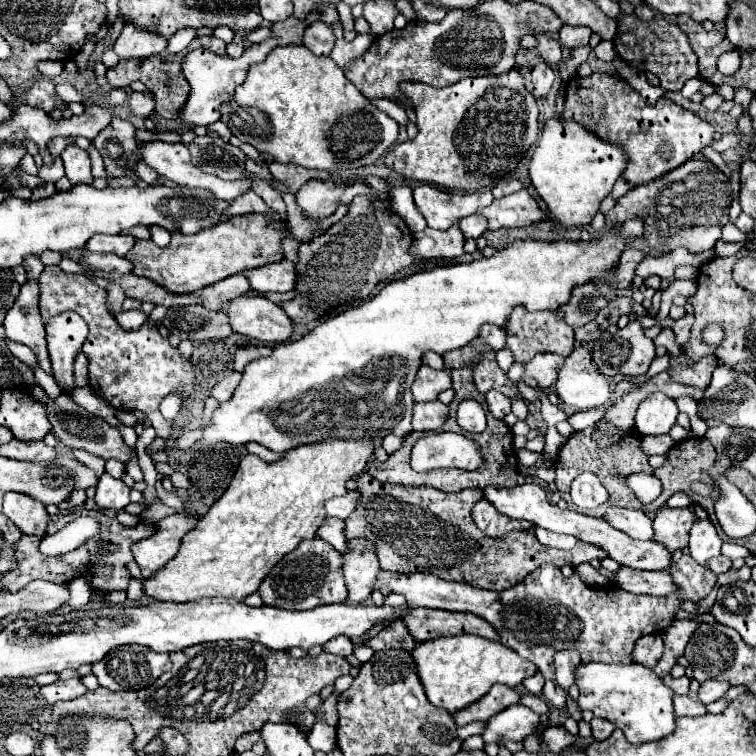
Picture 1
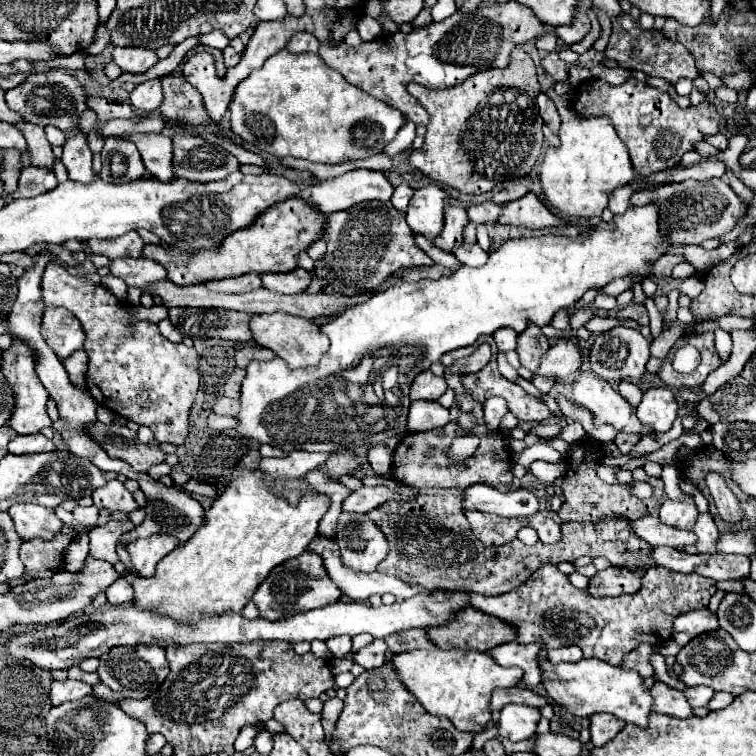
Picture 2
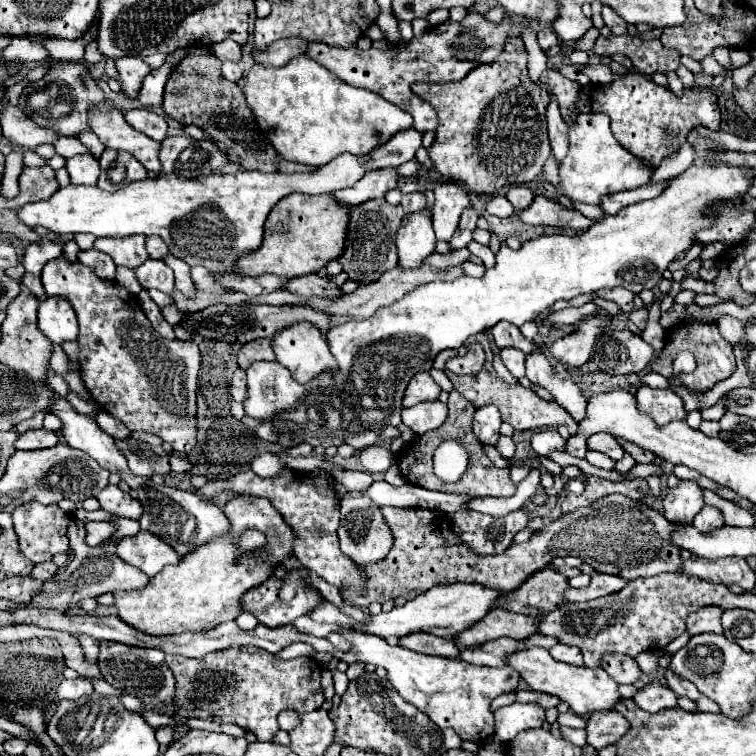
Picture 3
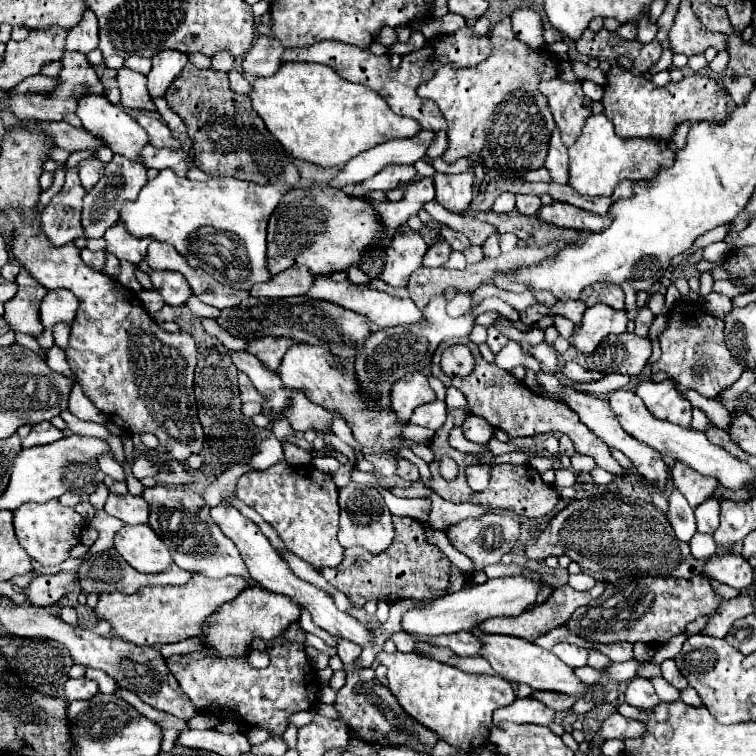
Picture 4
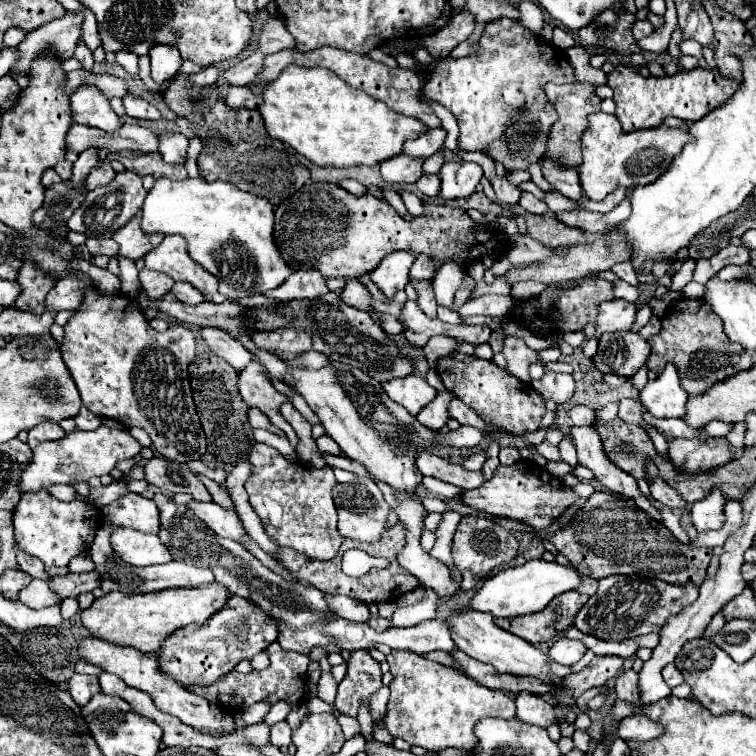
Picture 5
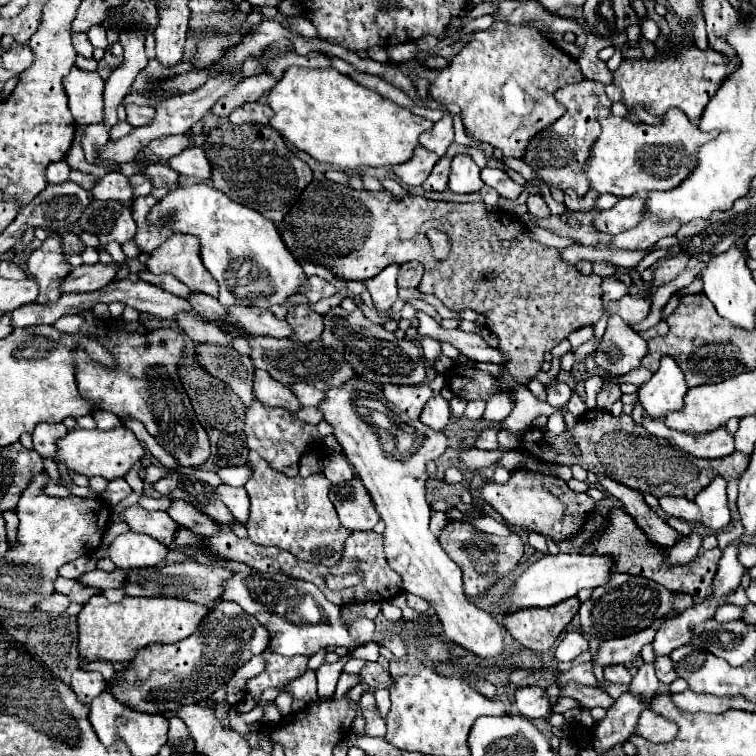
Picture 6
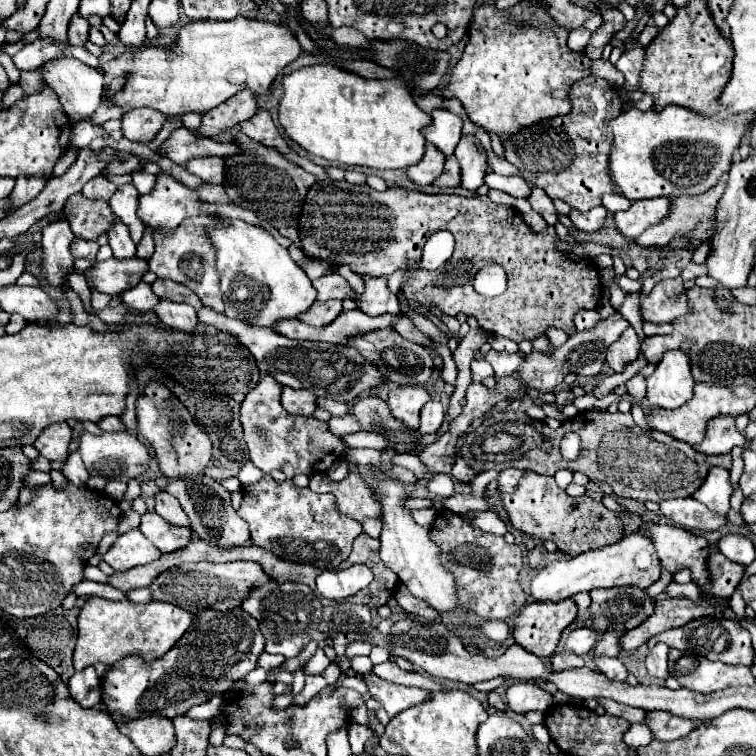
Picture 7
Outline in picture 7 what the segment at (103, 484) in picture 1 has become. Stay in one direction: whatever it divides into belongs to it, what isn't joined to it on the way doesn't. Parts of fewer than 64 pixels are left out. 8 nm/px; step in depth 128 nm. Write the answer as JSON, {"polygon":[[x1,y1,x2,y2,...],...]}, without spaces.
{"polygon":[[146,512,142,516,140,532,144,536,148,536,148,540,162,554,170,554,170,552,176,552,180,548,186,548,190,544,190,538,192,538,190,528,186,528,186,526,172,526,162,516,158,516,156,512]]}

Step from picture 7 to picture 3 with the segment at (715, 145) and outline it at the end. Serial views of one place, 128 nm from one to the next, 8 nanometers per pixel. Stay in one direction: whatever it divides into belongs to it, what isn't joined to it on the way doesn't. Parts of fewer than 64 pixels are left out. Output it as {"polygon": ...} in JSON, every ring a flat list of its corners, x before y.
{"polygon":[[580,114,576,118,576,124,572,124,570,150,568,156,560,162,562,188,568,198,584,204,598,204,600,196,604,194,632,190,648,184,652,172,652,166,618,144,618,140,610,132,610,120,606,114]]}

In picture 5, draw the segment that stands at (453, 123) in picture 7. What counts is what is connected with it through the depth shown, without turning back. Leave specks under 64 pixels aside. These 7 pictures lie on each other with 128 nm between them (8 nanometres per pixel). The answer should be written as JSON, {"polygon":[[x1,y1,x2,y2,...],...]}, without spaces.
{"polygon":[[436,128,436,130,428,130,422,136,418,136,416,140,410,140,404,146,404,154,408,156,420,156,420,158,428,158,434,152,438,152,444,144,446,138,446,130,444,128]]}

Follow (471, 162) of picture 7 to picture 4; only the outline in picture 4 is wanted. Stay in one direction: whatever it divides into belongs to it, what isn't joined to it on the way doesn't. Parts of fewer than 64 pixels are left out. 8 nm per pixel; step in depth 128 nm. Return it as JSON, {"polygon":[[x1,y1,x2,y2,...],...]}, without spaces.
{"polygon":[[474,170,462,174,434,174,436,182,436,202,444,208,454,208,462,212,472,202,472,188,474,188]]}

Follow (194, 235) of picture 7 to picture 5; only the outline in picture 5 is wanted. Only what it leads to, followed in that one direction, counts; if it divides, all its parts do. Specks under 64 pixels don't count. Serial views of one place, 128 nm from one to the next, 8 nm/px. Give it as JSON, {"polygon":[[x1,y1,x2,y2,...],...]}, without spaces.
{"polygon":[[164,236,162,244,144,256,144,262,146,262,148,270,164,272,178,282,192,284,194,288,204,292,208,302,220,304,226,300,218,292,216,276,212,276,208,270,200,268,200,264,196,264,190,258,186,240,182,236]]}

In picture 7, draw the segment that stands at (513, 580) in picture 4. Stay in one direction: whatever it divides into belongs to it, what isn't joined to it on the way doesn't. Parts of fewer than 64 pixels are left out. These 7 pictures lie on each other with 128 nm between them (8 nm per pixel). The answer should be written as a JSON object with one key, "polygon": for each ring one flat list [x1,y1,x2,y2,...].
{"polygon":[[638,528,636,532,628,534,620,542,614,542,596,550,588,550,576,558,562,558,562,560,550,562,532,580,532,596,540,602,544,600,560,602,578,592,590,592,594,588,624,588,624,586,648,588,660,578,660,572,662,572,662,566,654,544]]}

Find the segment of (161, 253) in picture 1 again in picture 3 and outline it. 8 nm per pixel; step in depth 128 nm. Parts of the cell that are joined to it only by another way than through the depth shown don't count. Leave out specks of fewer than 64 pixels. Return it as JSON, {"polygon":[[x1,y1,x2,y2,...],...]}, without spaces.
{"polygon":[[290,194,272,208,266,222,272,222,272,226,266,226,262,246,240,260,240,274,262,276,270,272,284,278,296,278,302,274,316,274,330,260,342,256,346,246,350,208,336,202,332,194]]}

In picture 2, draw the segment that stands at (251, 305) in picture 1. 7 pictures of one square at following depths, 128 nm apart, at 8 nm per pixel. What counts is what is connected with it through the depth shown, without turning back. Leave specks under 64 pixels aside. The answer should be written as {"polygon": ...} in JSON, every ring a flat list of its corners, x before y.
{"polygon":[[282,312,258,314,252,316,250,328,254,332,254,342,264,348,270,348,278,358,282,358,288,364,288,368,318,366,320,358,328,350,328,338,320,332,320,326,314,324,312,320,304,320,292,314,282,314]]}

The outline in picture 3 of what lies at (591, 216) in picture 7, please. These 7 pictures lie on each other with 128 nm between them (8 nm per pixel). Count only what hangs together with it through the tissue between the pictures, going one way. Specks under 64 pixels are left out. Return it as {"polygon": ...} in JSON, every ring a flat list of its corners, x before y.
{"polygon":[[552,102,552,104,548,106,546,120,548,120,548,132,550,132,552,154,554,154,554,158,556,158,556,164,560,164,560,160,562,160,562,158,566,156,566,152,568,152,568,126,564,124,556,102]]}

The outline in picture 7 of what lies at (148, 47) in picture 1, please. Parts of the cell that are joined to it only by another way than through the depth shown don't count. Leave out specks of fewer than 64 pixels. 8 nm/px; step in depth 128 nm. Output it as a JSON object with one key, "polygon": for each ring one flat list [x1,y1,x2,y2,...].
{"polygon":[[136,108,132,112,128,112,122,118,122,132,124,138,132,140,132,142,140,142,140,144,148,144,156,138,156,134,160,132,162,124,166,116,150,110,150,108]]}

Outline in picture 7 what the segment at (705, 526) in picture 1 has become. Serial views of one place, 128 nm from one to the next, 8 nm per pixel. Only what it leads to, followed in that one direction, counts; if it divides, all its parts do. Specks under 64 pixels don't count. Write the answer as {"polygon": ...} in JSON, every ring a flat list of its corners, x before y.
{"polygon":[[712,466,708,470,708,476,704,478,700,490,694,492,694,498,702,504,706,504,710,510,726,516,726,512,730,510,730,494,732,494,732,486,728,482,730,472,726,468,718,468]]}

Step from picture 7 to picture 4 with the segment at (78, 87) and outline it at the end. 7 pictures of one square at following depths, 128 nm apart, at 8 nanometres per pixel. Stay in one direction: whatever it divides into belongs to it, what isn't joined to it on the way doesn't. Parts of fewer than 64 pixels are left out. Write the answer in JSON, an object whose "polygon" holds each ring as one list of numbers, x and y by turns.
{"polygon":[[86,94,78,100,78,108,76,108,76,116,82,120,82,126,92,132,94,136,100,136,108,148,112,148,116,154,122,154,130,160,140,160,140,148,144,148,144,144,148,142,146,132,142,130,142,126,124,112,124,108,114,106,106,100,106,96,96,96,96,94]]}

